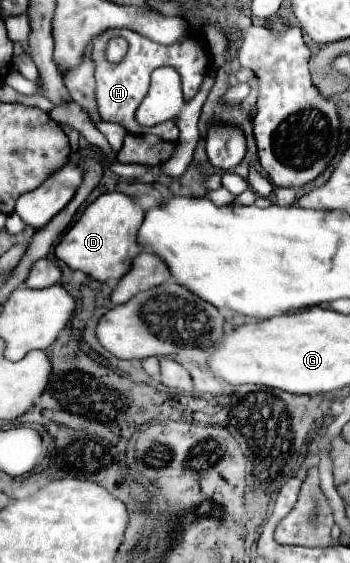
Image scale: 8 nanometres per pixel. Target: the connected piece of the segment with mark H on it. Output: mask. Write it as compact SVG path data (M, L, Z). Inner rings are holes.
M106 29L104 33L100 33L92 41L92 59L94 59L94 65L96 65L94 77L96 77L96 101L98 101L100 117L104 121L114 121L114 123L122 125L128 133L134 133L134 135L154 133L164 141L176 141L178 139L178 125L176 125L174 119L170 119L166 123L158 123L154 127L142 127L134 117L138 105L142 103L142 99L144 99L144 95L146 95L148 87L150 87L150 73L156 67L164 67L164 65L174 67L182 77L184 99L190 101L198 93L198 89L200 89L200 85L202 85L202 81L204 81L204 77L208 73L208 63L210 63L204 43L194 35L184 37L184 41L178 41L176 45L160 45L160 43L154 43L154 41L146 39L146 37L140 37L138 33L128 31L128 29ZM112 37L124 37L130 43L128 55L120 63L108 63L104 59L106 41L112 39Z

